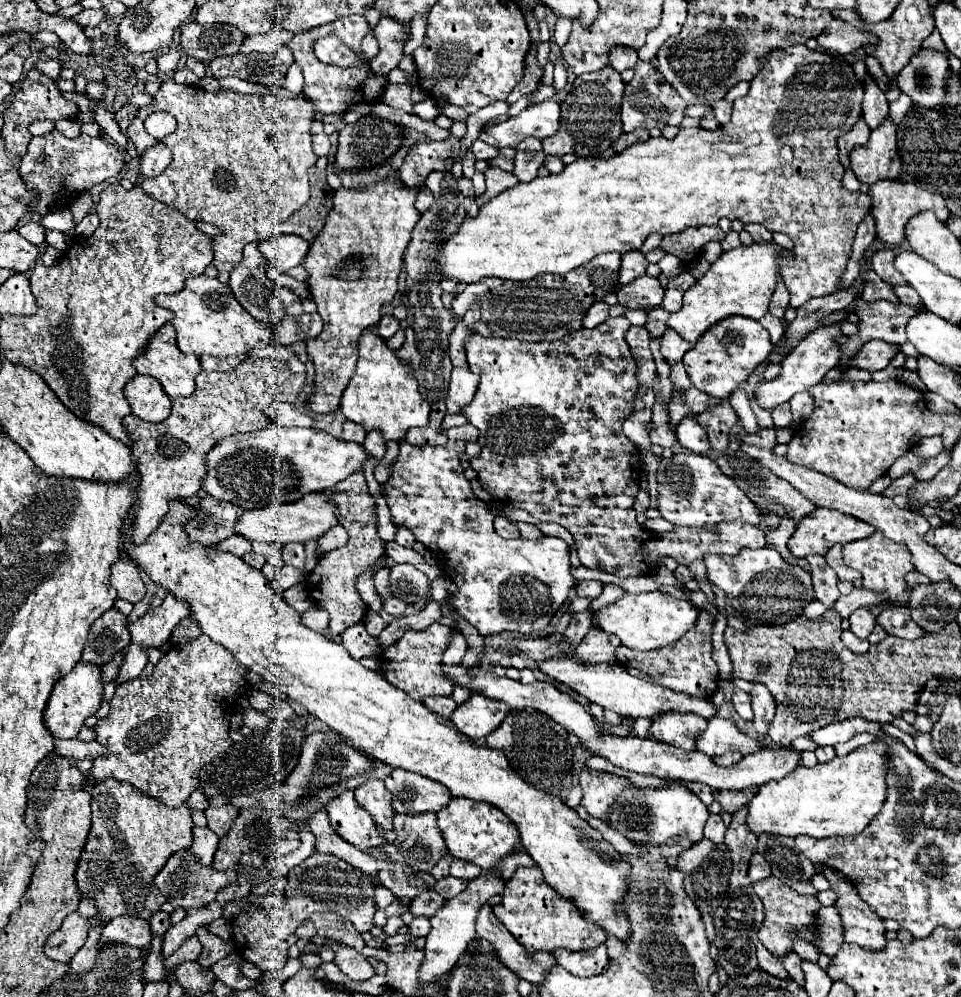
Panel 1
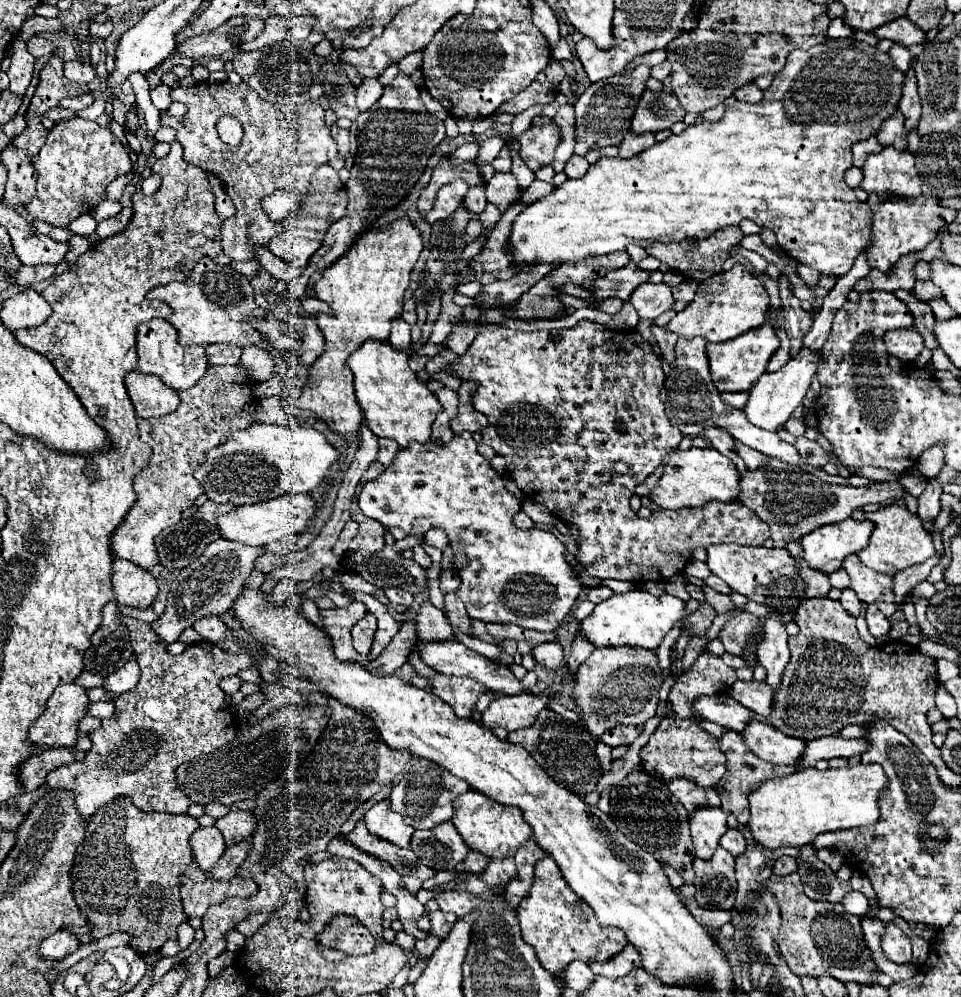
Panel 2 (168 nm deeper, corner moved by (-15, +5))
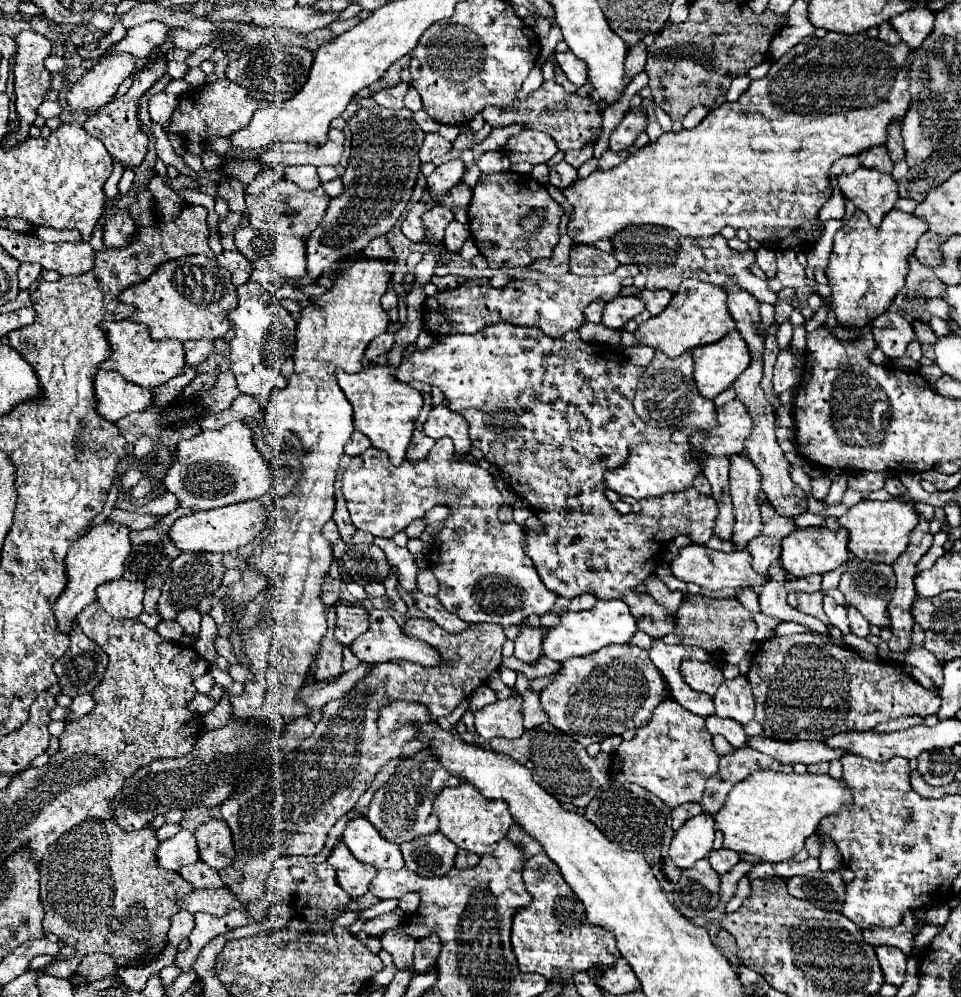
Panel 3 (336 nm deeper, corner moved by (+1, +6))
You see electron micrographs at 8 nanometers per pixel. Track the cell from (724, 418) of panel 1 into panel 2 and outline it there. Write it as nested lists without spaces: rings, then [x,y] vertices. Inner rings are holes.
[[[734,440],[736,442],[736,454],[740,454],[742,458],[744,458],[744,462],[746,462],[746,466],[750,468],[750,470],[756,470],[756,468],[760,468],[760,466],[764,466],[764,464],[768,464],[768,456],[764,456],[764,454],[760,454],[760,452],[756,452],[756,450],[752,450],[752,448],[748,448],[748,446],[744,446],[742,442],[738,442],[738,440]]]

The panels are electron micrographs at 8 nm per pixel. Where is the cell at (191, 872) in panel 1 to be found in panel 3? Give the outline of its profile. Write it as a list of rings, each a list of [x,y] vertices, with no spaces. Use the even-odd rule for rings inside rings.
[[[196,889],[194,893],[178,899],[178,905],[190,913],[210,913],[216,917],[224,917],[230,909],[242,909],[240,901],[226,889]]]

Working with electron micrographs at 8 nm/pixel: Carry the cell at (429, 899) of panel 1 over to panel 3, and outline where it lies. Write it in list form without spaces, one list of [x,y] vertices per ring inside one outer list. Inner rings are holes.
[[[430,935],[430,937],[422,939],[416,945],[416,951],[414,951],[414,971],[424,973],[424,969],[434,967],[436,959],[438,959],[438,953],[440,953],[440,941],[438,941],[436,935]]]

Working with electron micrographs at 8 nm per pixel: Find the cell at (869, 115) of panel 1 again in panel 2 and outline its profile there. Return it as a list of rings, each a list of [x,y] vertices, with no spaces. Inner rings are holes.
[[[896,110],[896,114],[892,114],[892,118],[884,120],[884,126],[880,126],[878,130],[878,140],[882,142],[882,146],[896,146],[896,148],[904,148],[906,146],[906,130],[904,130],[904,116]]]

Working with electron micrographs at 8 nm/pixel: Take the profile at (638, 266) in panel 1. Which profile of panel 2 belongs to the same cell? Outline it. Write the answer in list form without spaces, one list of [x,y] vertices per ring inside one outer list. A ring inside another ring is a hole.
[[[630,262],[628,266],[600,278],[594,286],[594,298],[596,302],[600,302],[602,298],[610,298],[610,296],[628,300],[632,290],[636,290],[636,286],[640,286],[648,278],[650,278],[648,270],[642,270],[636,262]]]

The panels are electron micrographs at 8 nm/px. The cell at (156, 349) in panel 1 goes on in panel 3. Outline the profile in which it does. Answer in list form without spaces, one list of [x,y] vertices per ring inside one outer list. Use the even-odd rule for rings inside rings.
[[[108,321],[100,323],[100,329],[104,331],[108,343],[110,343],[110,359],[100,363],[100,369],[106,371],[118,371],[124,379],[146,387],[154,389],[166,381],[170,381],[176,375],[182,375],[184,371],[184,349],[180,341],[154,341],[148,337],[148,329],[142,323],[134,321]]]

